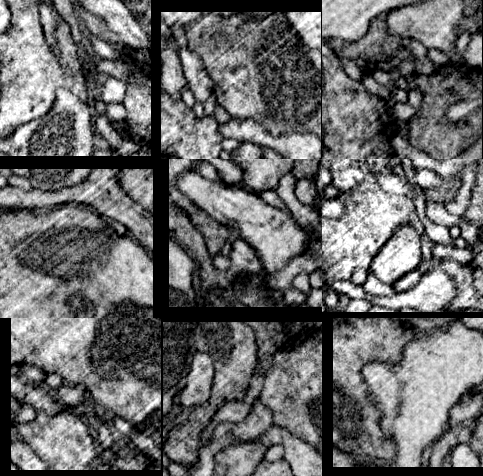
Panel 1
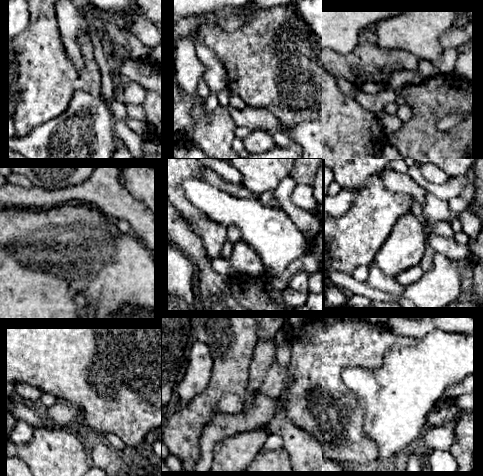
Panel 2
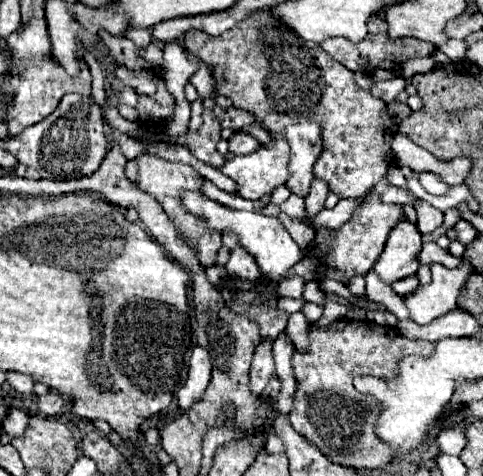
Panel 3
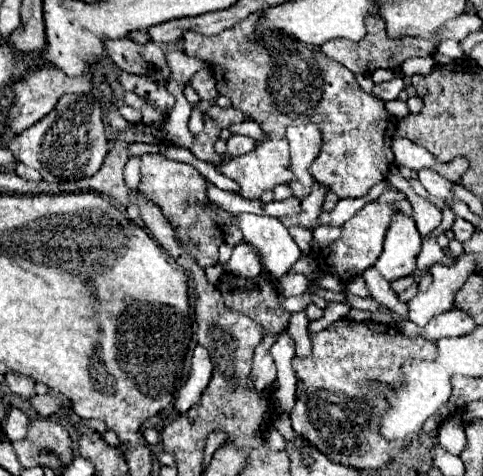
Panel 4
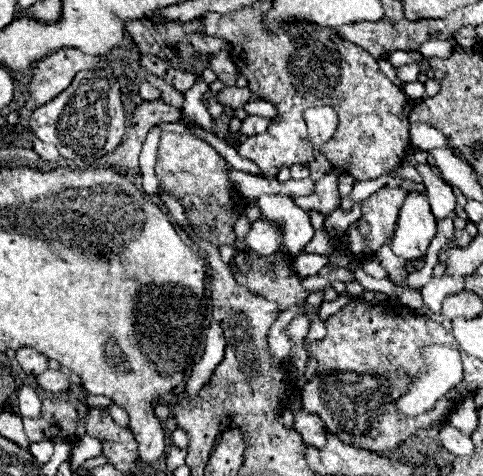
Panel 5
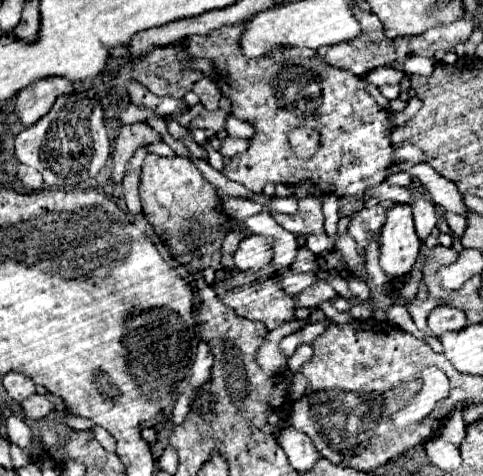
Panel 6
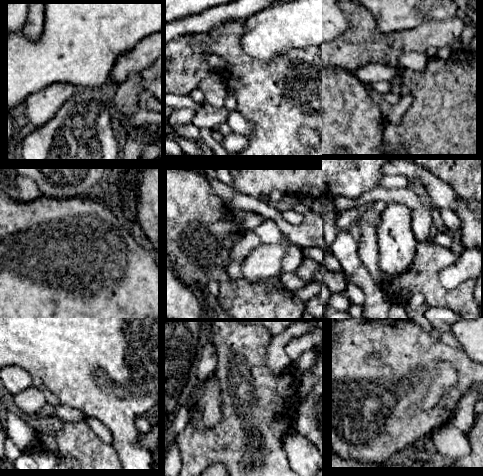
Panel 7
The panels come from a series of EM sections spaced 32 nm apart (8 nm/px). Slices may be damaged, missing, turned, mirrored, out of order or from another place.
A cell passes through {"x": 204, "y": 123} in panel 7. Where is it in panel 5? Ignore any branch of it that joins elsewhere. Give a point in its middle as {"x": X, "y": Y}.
{"x": 236, "y": 98}

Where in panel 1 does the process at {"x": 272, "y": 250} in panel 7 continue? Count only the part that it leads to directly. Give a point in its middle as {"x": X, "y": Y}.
{"x": 243, "y": 260}

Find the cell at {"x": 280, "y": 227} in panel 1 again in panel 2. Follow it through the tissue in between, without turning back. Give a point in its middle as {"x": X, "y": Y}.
{"x": 269, "y": 231}

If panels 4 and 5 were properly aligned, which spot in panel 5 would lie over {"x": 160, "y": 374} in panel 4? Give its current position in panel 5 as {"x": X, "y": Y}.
{"x": 173, "y": 352}

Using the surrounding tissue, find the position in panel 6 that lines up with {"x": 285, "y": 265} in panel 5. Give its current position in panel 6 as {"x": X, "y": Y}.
{"x": 271, "y": 285}

